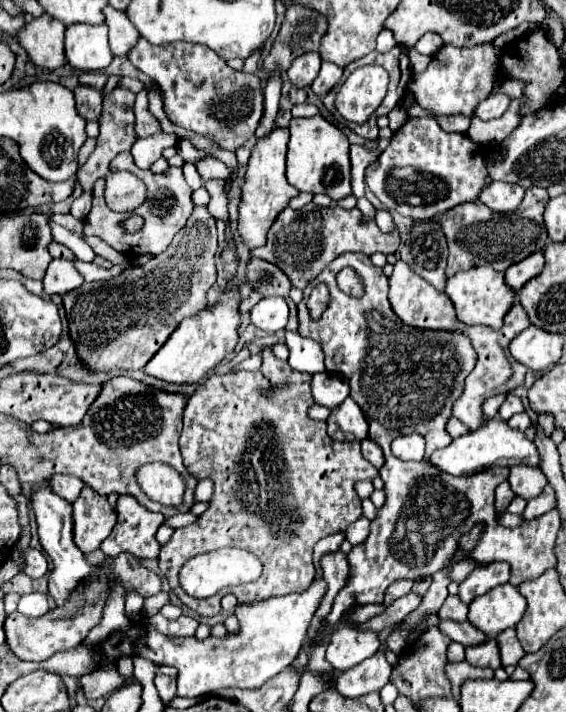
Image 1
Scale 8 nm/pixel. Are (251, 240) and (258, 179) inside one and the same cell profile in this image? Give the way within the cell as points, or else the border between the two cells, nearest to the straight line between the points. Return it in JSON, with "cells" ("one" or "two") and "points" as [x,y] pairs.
{"cells":"one","points":[[249,216]]}

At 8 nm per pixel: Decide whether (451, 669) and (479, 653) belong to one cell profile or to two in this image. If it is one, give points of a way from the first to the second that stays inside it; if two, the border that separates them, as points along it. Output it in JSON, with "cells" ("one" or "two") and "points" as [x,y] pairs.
{"cells":"two","points":[[466,659],[472,666],[488,667],[492,670],[495,670]]}

